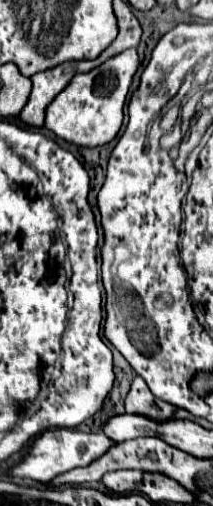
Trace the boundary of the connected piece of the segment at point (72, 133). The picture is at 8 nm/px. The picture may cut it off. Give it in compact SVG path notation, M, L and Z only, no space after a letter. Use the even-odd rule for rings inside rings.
M128 49L88 73L78 73L68 83L68 87L46 107L44 127L56 137L80 147L100 147L110 143L122 127L122 109L136 69L138 53L136 49Z

